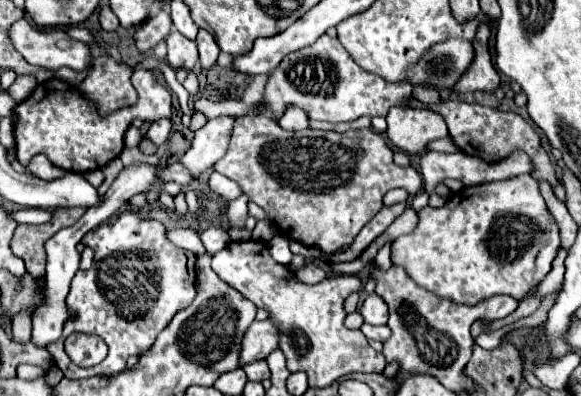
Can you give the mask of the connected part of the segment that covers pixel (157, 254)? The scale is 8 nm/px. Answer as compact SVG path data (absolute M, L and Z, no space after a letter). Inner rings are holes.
M129 210L121 212L117 220L91 230L81 242L95 252L93 266L89 270L79 270L71 280L67 308L75 312L75 318L67 320L61 338L55 344L49 344L47 350L55 366L67 378L113 376L125 368L129 356L141 356L149 350L157 334L173 316L193 302L197 294L195 268L189 266L189 260L193 258L167 240L161 222ZM73 332L101 336L109 346L107 358L93 368L79 368L73 364L63 352L63 340Z

